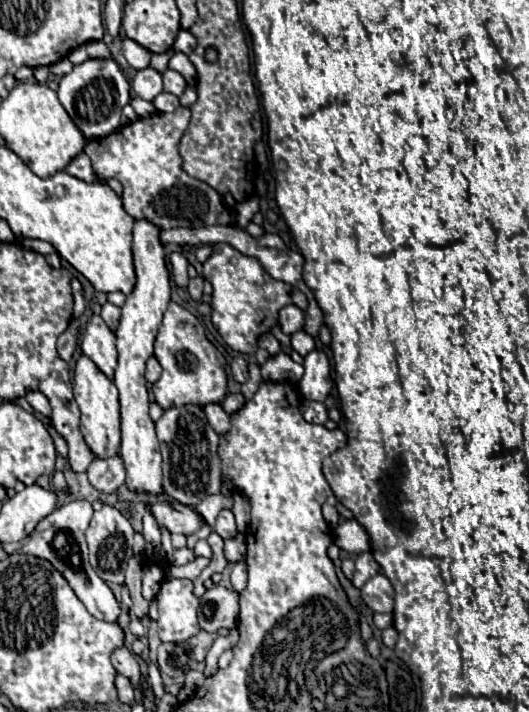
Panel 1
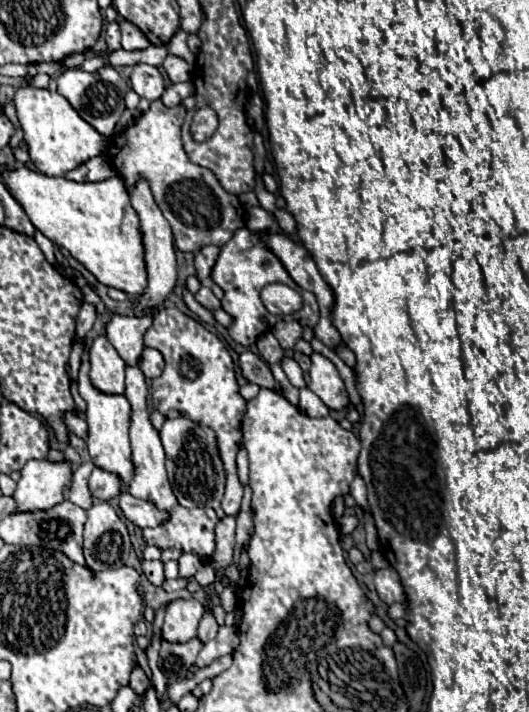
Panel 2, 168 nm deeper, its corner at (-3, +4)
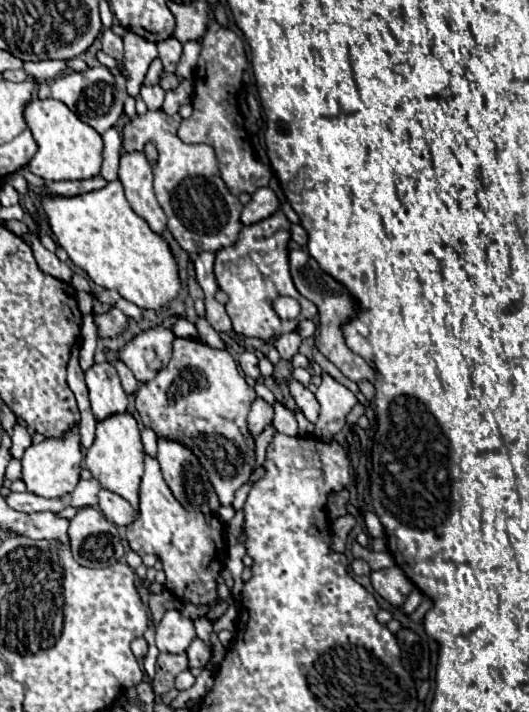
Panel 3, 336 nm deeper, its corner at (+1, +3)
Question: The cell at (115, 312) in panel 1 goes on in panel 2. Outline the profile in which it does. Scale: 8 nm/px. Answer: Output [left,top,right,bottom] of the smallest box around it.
[107,314,151,366]

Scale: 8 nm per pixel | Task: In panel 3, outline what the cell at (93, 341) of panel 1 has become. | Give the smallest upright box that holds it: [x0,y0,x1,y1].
[85,363,127,421]

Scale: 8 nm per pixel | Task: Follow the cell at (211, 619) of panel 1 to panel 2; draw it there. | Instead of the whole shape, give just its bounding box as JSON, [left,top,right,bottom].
[197,612,217,644]

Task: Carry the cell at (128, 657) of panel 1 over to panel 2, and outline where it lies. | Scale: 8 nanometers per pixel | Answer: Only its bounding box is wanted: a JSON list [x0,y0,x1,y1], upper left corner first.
[129,666,149,696]

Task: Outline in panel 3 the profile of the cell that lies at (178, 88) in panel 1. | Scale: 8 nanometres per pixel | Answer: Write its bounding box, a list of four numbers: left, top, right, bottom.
[157,37,181,73]

